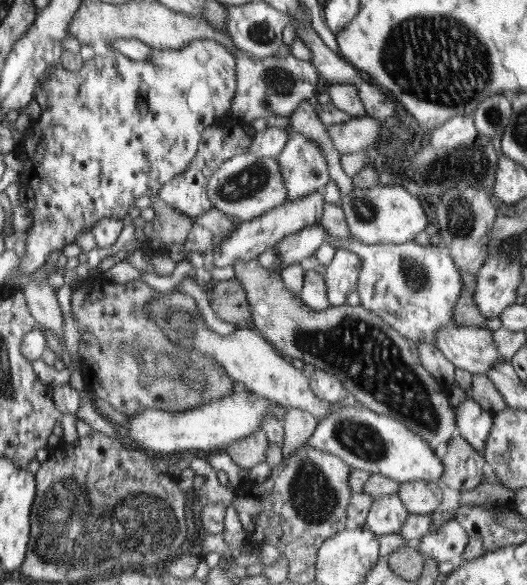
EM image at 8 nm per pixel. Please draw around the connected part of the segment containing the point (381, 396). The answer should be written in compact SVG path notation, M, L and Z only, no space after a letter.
M258 257L248 262L234 260L231 271L244 288L251 313L250 324L258 328L274 348L278 348L282 354L291 357L298 364L313 364L316 369L334 374L364 407L376 414L402 421L402 424L416 432L430 449L438 450L438 446L448 445L453 440L457 423L455 410L447 403L448 388L440 384L422 364L421 357L418 356L418 346L410 339L406 340L392 325L362 305L344 304L340 307L328 307L320 312L309 308L298 294L285 288L280 274L261 266Z

